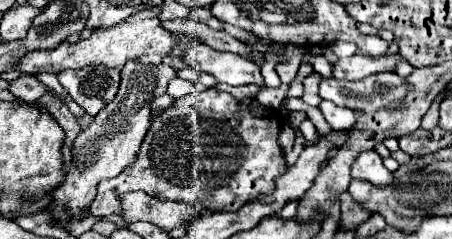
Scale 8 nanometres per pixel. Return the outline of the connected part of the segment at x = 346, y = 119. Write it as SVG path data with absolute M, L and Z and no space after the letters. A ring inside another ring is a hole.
M323 100L319 108L333 130L348 130L356 123L356 114L346 107Z

